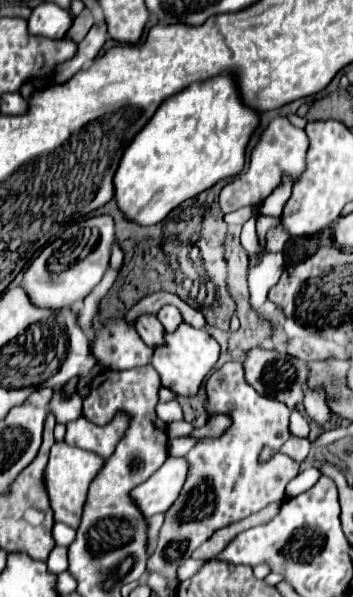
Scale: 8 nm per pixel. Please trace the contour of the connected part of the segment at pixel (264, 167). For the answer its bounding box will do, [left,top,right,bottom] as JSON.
[220,117,308,213]

